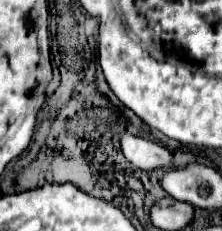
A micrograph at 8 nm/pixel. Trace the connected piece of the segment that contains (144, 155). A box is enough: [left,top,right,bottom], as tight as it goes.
[122,135,174,171]

